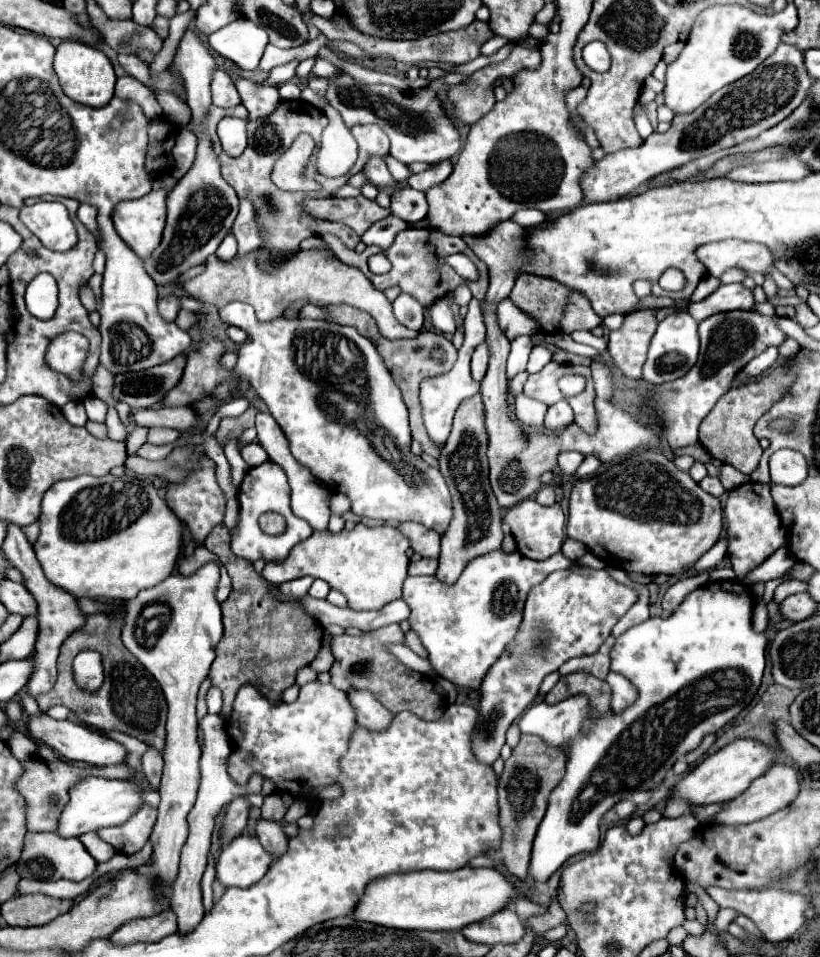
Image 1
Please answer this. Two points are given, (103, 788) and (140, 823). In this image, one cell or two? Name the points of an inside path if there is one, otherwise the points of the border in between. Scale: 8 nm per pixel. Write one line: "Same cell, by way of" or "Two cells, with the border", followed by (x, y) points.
Two cells, with the border (97, 832), (104, 827), (113, 827), (125, 823), (145, 804)

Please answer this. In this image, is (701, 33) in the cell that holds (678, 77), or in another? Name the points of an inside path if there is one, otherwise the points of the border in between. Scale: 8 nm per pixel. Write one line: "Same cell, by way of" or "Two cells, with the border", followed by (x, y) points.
Same cell, by way of (702, 59)

